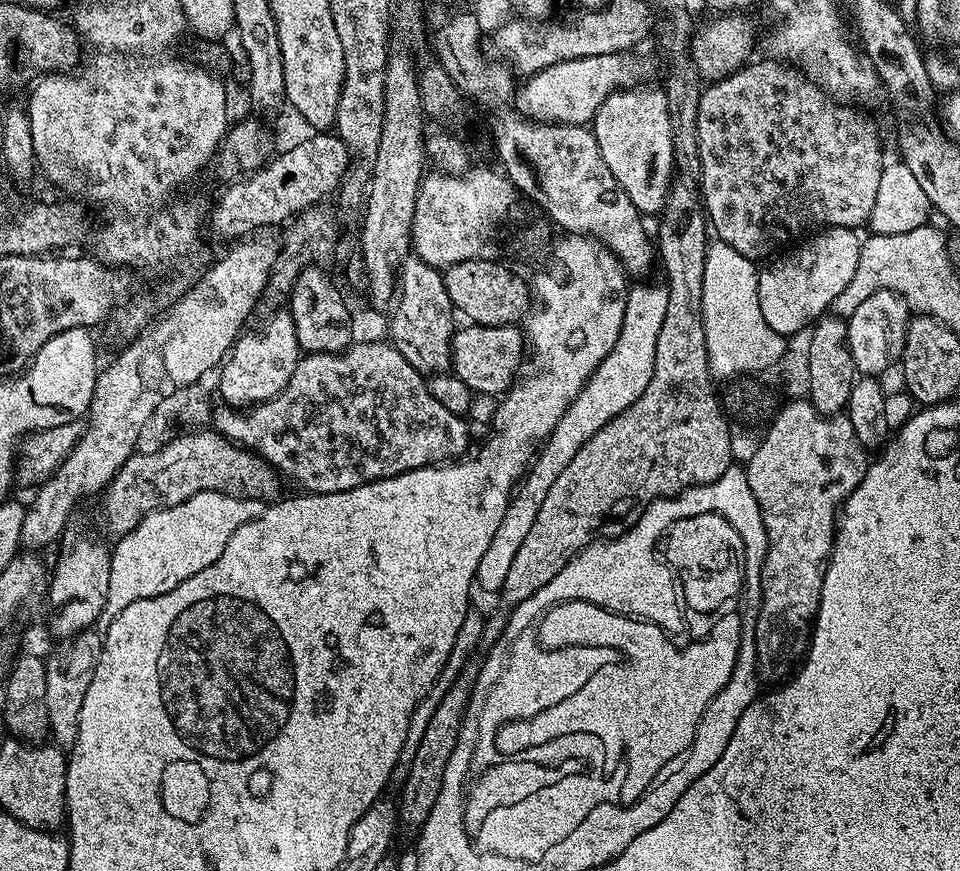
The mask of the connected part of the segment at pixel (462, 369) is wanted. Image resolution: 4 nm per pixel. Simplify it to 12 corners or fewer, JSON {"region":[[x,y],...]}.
{"region":[[464,324],[453,375],[474,394],[507,393],[526,356],[517,325]]}

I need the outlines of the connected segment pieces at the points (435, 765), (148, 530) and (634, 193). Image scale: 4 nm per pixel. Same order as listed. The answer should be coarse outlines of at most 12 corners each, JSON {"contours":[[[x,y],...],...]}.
{"contours":[[[468,660],[410,754],[398,820],[423,828],[458,746],[481,661]],[[199,492],[140,517],[111,549],[103,630],[174,590],[264,513]],[[663,87],[607,96],[590,127],[641,214],[663,208],[674,142]]]}

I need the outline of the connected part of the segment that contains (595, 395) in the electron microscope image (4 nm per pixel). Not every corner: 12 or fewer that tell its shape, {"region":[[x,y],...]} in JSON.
{"region":[[636,282],[614,350],[543,441],[475,583],[499,593],[554,478],[654,374],[668,286]]}

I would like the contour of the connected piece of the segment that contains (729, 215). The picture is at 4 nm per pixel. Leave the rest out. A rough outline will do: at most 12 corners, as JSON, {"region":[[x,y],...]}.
{"region":[[763,59],[698,102],[698,191],[753,262],[863,229],[876,124]]}

